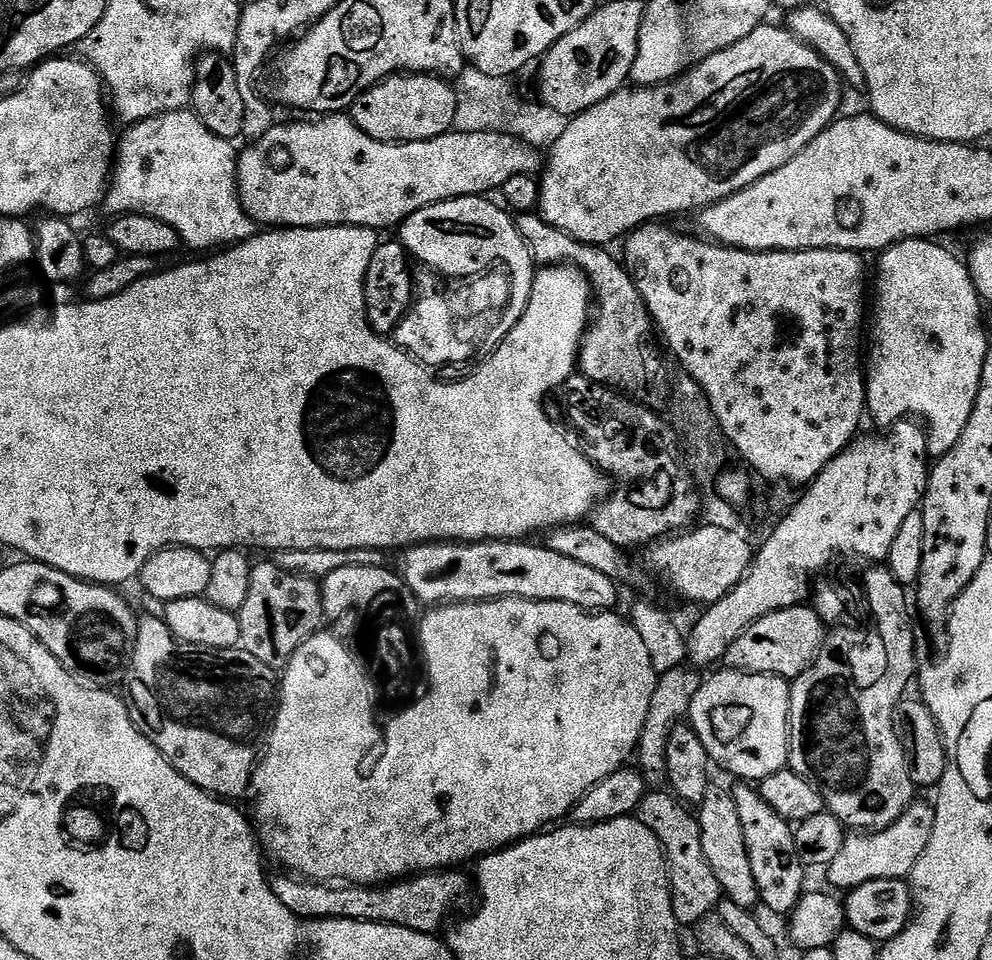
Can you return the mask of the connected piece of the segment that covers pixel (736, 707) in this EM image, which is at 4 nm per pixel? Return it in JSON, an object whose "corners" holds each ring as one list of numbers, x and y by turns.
{"corners":[[735,670,713,671,712,677,705,679,701,688,694,694,689,706,687,719,690,727,708,751,708,759,713,765,725,768,732,776,740,776,741,781,756,782,785,767,788,759,788,694,789,681,781,676,763,676,757,672]]}

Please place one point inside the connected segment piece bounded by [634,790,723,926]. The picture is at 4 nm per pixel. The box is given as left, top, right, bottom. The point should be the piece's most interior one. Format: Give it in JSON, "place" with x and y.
{"place":[695,892]}

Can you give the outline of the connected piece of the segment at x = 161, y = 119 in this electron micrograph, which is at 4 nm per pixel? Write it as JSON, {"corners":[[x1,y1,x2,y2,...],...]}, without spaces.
{"corners":[[191,110,151,116,123,130,124,136,122,132,118,140,108,190,102,201,102,208,109,212,109,217,115,218,133,212,158,218,166,222,166,226,174,226,185,249,197,248,200,251,197,253,200,254,241,244,242,241,257,235,256,221,240,205,238,148,233,141,218,138,218,134,206,130,206,126]]}

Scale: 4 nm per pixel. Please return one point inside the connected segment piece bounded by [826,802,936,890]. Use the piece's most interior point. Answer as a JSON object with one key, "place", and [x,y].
{"place":[890,853]}

